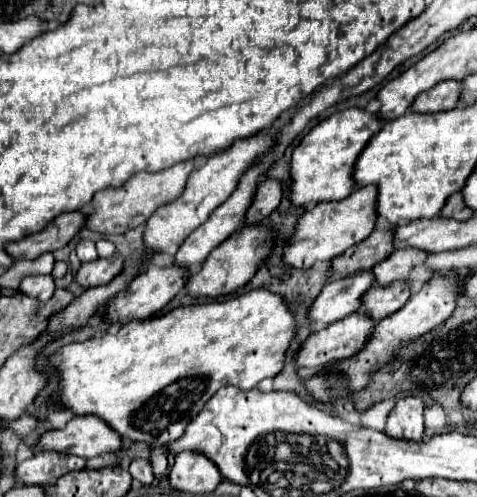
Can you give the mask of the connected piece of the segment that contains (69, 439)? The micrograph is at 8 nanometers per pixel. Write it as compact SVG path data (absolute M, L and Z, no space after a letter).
M78 415L68 421L60 431L46 431L40 437L38 449L62 451L78 457L98 457L104 453L116 453L124 445L124 439L108 427L96 415Z

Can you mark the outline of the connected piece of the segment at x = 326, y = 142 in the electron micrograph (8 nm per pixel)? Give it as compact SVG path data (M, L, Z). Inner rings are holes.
M350 107L320 121L294 149L292 155L292 203L308 209L322 201L340 201L348 197L356 181L352 177L354 163L362 149L368 145L374 133L382 127L382 119L376 113L366 113L360 107Z

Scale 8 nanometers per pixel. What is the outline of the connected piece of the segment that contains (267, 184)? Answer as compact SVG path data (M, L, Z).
M264 179L258 185L258 193L254 203L250 205L248 213L246 213L246 225L250 223L260 223L264 221L274 209L278 209L282 201L282 187L278 179Z

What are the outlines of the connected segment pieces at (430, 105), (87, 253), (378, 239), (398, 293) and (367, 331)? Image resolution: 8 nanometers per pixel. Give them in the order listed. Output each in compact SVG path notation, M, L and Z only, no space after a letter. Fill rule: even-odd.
M440 81L436 87L424 91L412 103L416 113L436 113L454 109L460 101L460 83L458 81Z
M82 239L78 245L76 245L76 253L78 253L78 259L84 263L84 261L94 261L98 255L96 255L96 247L94 247L94 241L90 239Z
M376 229L366 241L354 245L350 251L332 259L332 279L350 275L350 271L360 271L362 267L374 267L378 261L386 259L394 251L392 229Z
M392 283L392 285L374 285L364 299L364 307L370 313L374 321L380 321L388 317L390 313L398 311L406 305L410 297L410 285L408 283Z
M360 309L354 315L330 323L322 331L310 335L310 339L300 349L296 363L298 367L312 367L354 357L364 349L372 333L374 321L366 315L366 311Z

